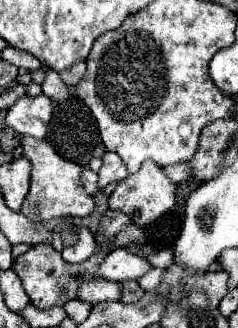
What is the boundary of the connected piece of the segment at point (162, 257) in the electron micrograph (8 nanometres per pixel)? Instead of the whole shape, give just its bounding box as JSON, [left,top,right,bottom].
[146,248,174,268]

